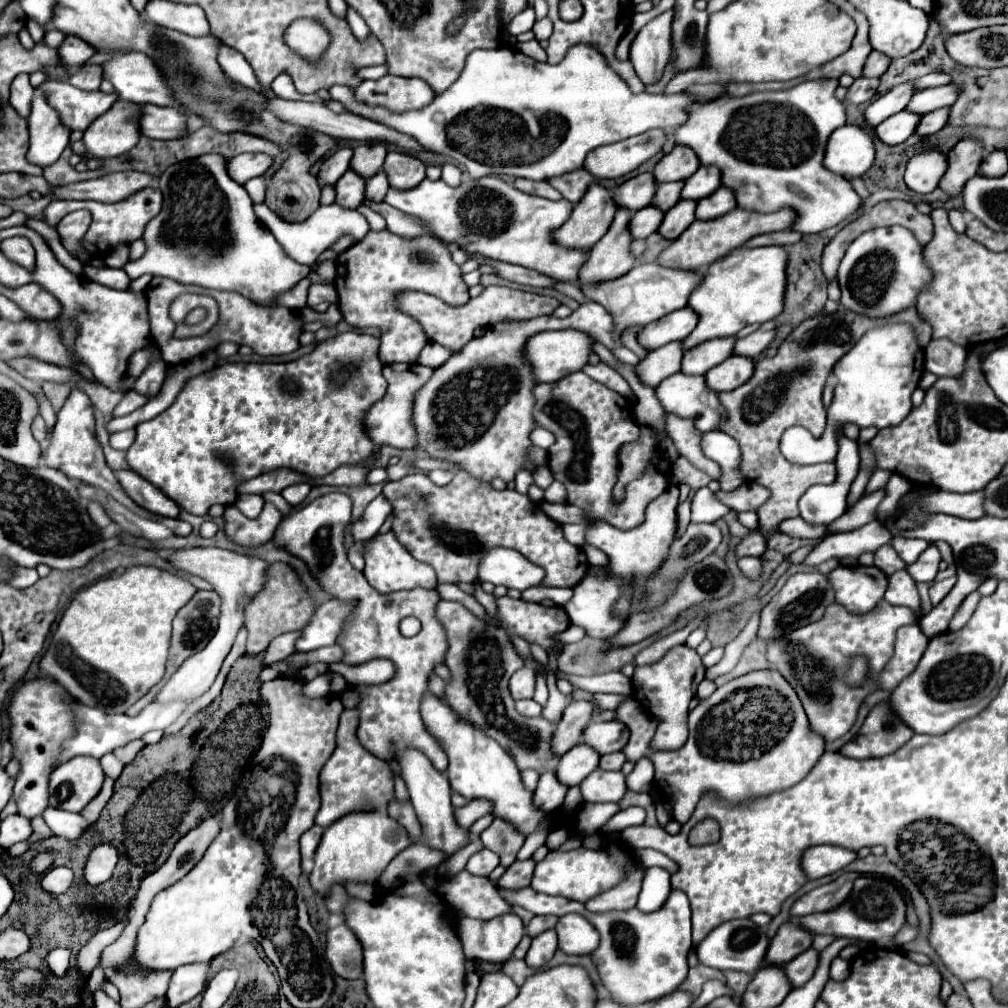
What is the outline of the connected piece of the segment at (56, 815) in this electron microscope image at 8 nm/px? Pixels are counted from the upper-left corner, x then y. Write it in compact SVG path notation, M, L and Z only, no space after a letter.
M47 807L45 813L43 813L43 819L45 823L49 825L49 829L59 835L59 837L65 837L67 841L75 841L79 839L87 827L91 825L83 815L79 813L67 813L63 809L51 809Z

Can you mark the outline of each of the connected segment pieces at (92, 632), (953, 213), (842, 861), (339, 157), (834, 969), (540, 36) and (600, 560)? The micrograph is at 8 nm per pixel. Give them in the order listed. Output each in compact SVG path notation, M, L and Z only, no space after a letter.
M147 565L129 567L119 577L105 577L83 587L53 633L41 671L61 681L83 705L105 713L125 713L163 679L171 621L195 593L187 579Z
M951 209L951 211L949 211L949 223L953 225L953 229L955 229L957 233L965 233L965 215L963 215L963 211Z
M819 845L819 847L809 847L805 851L803 869L809 875L809 879L817 879L847 867L855 859L857 859L855 851L849 851L837 845Z
M341 147L337 149L331 157L327 157L319 169L319 183L321 185L335 185L337 179L349 169L349 163L351 163L351 157L353 157L353 149L351 147Z
M835 957L833 963L831 963L831 973L829 973L829 979L833 981L845 981L849 977L849 971L851 965L847 961L843 961L841 957Z
M549 17L539 19L539 21L535 21L535 25L533 25L533 29L531 29L531 31L535 33L535 39L537 39L537 41L549 39L549 37L551 37L551 33L553 33L553 23L551 23L551 19L549 19Z
M587 545L587 547L583 547L583 551L585 551L585 555L587 555L587 561L589 561L589 563L595 563L597 567L607 563L607 555L605 555L603 551L599 551L597 547L591 547L591 545Z

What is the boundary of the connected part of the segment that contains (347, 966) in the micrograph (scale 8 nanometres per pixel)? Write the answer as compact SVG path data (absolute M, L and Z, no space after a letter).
M347 925L327 931L325 957L335 975L345 979L359 979L363 975L363 947Z

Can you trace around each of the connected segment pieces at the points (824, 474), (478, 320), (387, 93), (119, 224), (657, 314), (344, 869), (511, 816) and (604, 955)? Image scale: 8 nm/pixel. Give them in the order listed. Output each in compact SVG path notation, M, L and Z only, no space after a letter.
M839 309L837 313L827 315L827 317L813 317L811 321L803 321L803 325L793 329L793 333L783 341L783 345L779 347L775 357L763 357L757 361L755 373L745 385L741 385L733 391L727 391L727 393L719 393L719 401L723 403L723 407L729 413L729 419L725 421L723 431L727 435L735 437L741 445L741 453L743 453L741 469L743 469L745 477L749 481L759 481L761 485L767 485L771 489L771 499L757 513L763 533L775 533L777 525L781 521L785 521L789 517L797 517L797 501L809 487L814 484L831 484L836 479L836 466L833 463L791 465L779 451L781 431L785 431L791 425L801 425L801 427L809 429L815 438L823 435L825 407L823 407L821 395L823 395L827 375L833 371L835 363L865 335L865 331L869 331L875 325L877 325L877 321L867 321L865 317L859 317L857 313L849 313L847 309Z
M485 287L479 297L469 299L461 307L451 307L445 305L439 297L419 293L419 291L407 291L399 295L399 307L405 307L405 311L415 317L423 327L429 327L429 333L441 333L441 345L459 351L467 341L473 339L473 329L477 325L495 325L499 321L521 321L521 319L533 319L541 315L551 315L561 303L555 297L545 297L545 295L535 295L527 291L517 291L509 287Z
M385 75L377 81L363 81L359 87L355 87L355 95L363 103L383 105L397 113L421 109L435 97L425 81L395 75Z
M147 187L119 203L97 203L97 201L65 201L65 199L53 199L47 209L45 209L45 221L49 225L57 225L67 213L71 211L77 211L77 209L87 209L91 215L93 215L93 223L91 223L91 231L87 231L85 235L85 241L83 245L87 247L87 251L91 251L93 247L93 255L97 257L105 257L105 253L109 253L115 245L119 243L131 243L135 239L141 239L147 223L151 221L151 217L159 215L161 211L161 205L163 205L163 195L157 187Z
M645 263L635 265L623 277L589 285L577 281L577 287L583 291L587 299L603 305L615 317L615 321L619 321L619 327L623 327L623 325L649 325L651 321L657 321L667 313L683 309L689 301L689 295L701 283L701 279L703 279L701 271L689 273L683 269L667 269L661 267L659 263Z
M351 813L347 817L341 817L331 827L327 827L325 833L323 833L323 841L319 843L319 849L315 853L315 867L313 867L313 871L309 875L311 887L321 897L325 897L335 883L337 885L345 885L345 883L377 883L379 875L385 871L389 861L397 853L401 853L405 847L409 847L409 837L407 837L405 829L401 825L397 825L387 813Z
M427 693L423 699L423 721L427 729L439 739L445 753L449 755L447 777L451 789L463 795L467 801L471 799L487 799L493 803L491 815L511 823L525 837L531 835L551 813L545 813L533 805L533 791L529 791L523 781L515 761L509 757L505 749L497 741L491 741L487 733L467 725L447 703L437 699L433 693Z
M531 887L519 889L519 893L507 893L505 889L499 891L511 905L521 905L533 915L563 917L567 913L579 913L587 917L601 935L601 945L591 957L599 969L603 985L613 993L619 1003L641 1005L659 999L663 995L673 993L687 977L687 953L691 949L691 907L687 895L681 891L671 891L665 907L653 913L643 913L637 907L627 911L591 913L579 901L535 893Z

